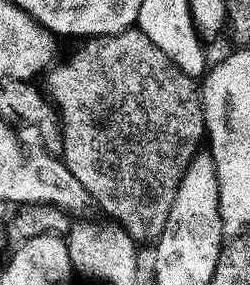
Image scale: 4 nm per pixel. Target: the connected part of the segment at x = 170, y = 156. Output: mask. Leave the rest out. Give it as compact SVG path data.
M140 30L121 32L118 36L90 38L85 41L85 44L86 48L80 49L75 56L68 57L66 61L63 59L61 62L55 63L45 77L45 80L47 80L44 88L48 93L48 100L57 109L61 119L63 150L65 152L64 160L69 165L71 173L94 196L97 207L102 212L103 210L106 211L111 216L109 219L115 225L121 225L121 228L134 241L143 242L143 240L151 240L151 242L157 242L164 234L165 227L168 225L169 212L173 208L178 187L180 187L182 179L185 178L186 171L191 162L193 162L195 156L199 155L201 148L198 147L201 144L203 147L204 141L208 136L206 109L200 95L199 85L196 83L195 77L181 72L172 62L172 58L168 58L168 54L164 54L164 50L160 50L160 46L156 46L156 42L152 42L152 38L148 38L148 34L144 34Z

